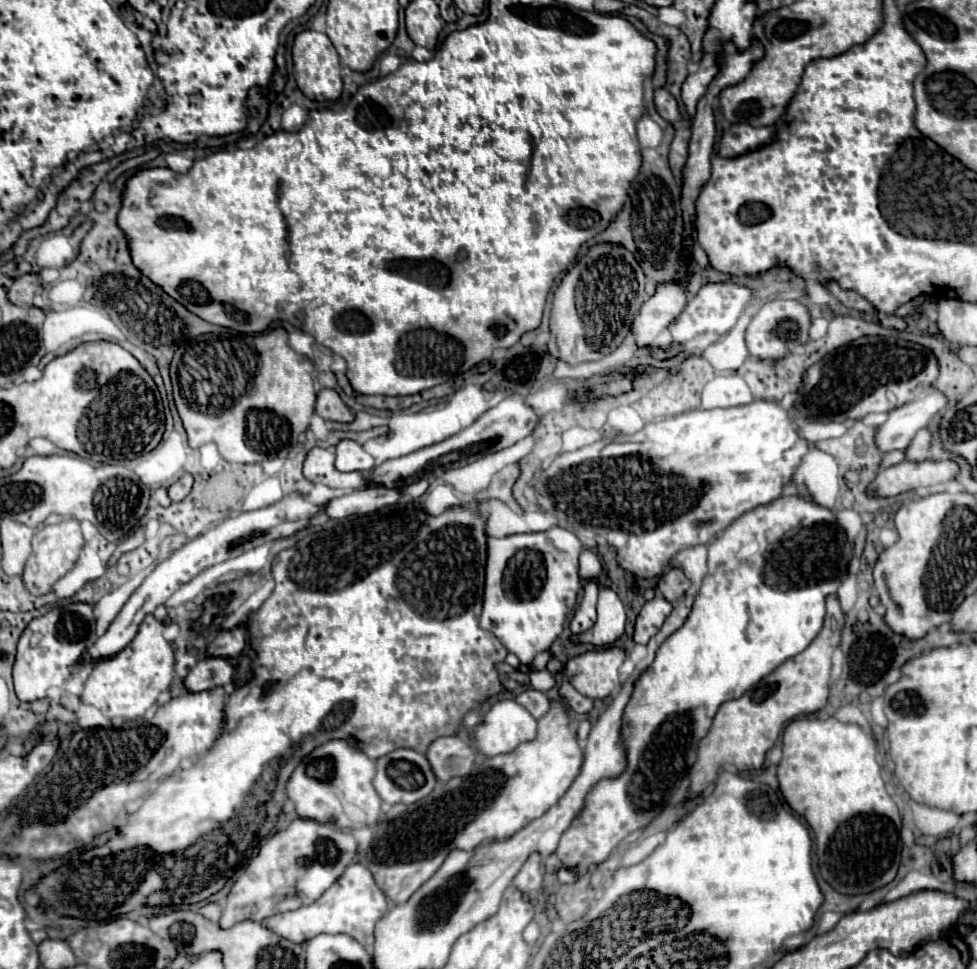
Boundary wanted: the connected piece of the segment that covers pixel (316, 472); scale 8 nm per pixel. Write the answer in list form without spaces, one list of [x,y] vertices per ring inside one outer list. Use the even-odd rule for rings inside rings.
[[[314,448],[304,462],[304,476],[336,490],[356,490],[368,486],[370,472],[340,472],[334,466],[334,448]]]

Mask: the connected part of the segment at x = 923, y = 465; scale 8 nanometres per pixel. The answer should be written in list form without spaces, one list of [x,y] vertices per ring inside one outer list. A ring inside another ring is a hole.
[[[952,460],[944,462],[900,462],[886,470],[880,470],[870,482],[870,494],[878,494],[878,498],[898,496],[902,492],[914,490],[918,486],[930,486],[938,482],[950,482],[958,472],[958,464]]]

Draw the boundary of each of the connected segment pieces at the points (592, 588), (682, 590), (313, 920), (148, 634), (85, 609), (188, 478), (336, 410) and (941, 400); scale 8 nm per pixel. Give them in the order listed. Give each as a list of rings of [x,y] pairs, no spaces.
[[[590,582],[584,590],[580,606],[576,608],[576,612],[568,624],[570,632],[578,634],[578,632],[584,632],[584,630],[594,626],[594,622],[596,622],[596,598],[598,598],[598,588],[594,582]]]
[[[670,568],[670,570],[666,570],[666,572],[660,576],[660,580],[658,580],[658,590],[660,590],[662,596],[664,596],[668,602],[672,602],[672,604],[678,602],[678,600],[686,594],[688,586],[690,586],[690,582],[686,580],[686,576],[682,574],[680,568]]]
[[[350,864],[346,866],[342,878],[338,878],[338,882],[334,882],[334,886],[330,886],[322,894],[322,898],[318,898],[314,904],[302,906],[292,912],[270,916],[262,920],[262,926],[298,944],[326,932],[326,934],[350,934],[354,940],[362,942],[362,946],[370,948],[374,944],[374,926],[386,912],[388,912],[386,896],[376,886],[370,870],[362,864]]]
[[[146,616],[134,640],[110,660],[102,660],[90,672],[82,702],[98,708],[106,718],[138,718],[156,702],[158,694],[170,688],[174,672],[174,648],[162,636],[164,622]]]
[[[70,604],[66,608],[54,608],[52,612],[34,618],[24,630],[18,642],[18,654],[14,662],[14,690],[22,702],[34,702],[46,698],[48,690],[64,684],[74,672],[82,652],[94,642],[94,610],[88,604]]]
[[[186,474],[186,476],[182,476],[178,482],[174,482],[174,484],[168,488],[168,494],[170,494],[172,502],[180,502],[180,500],[184,500],[184,498],[190,494],[192,484],[194,484],[192,474]]]
[[[320,390],[318,400],[316,400],[316,414],[320,414],[324,420],[334,420],[334,422],[352,422],[354,412],[344,404],[340,394],[336,390]]]
[[[930,390],[920,398],[888,412],[888,420],[878,426],[874,434],[874,444],[882,452],[904,450],[910,440],[922,430],[940,410],[946,408],[946,396],[938,390]]]

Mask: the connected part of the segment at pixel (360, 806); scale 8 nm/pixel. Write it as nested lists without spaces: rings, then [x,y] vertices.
[[[330,740],[318,746],[296,766],[286,784],[286,792],[300,818],[312,818],[316,822],[330,822],[338,828],[356,830],[374,826],[380,818],[382,800],[372,786],[374,774],[374,760],[350,746],[346,740]]]

